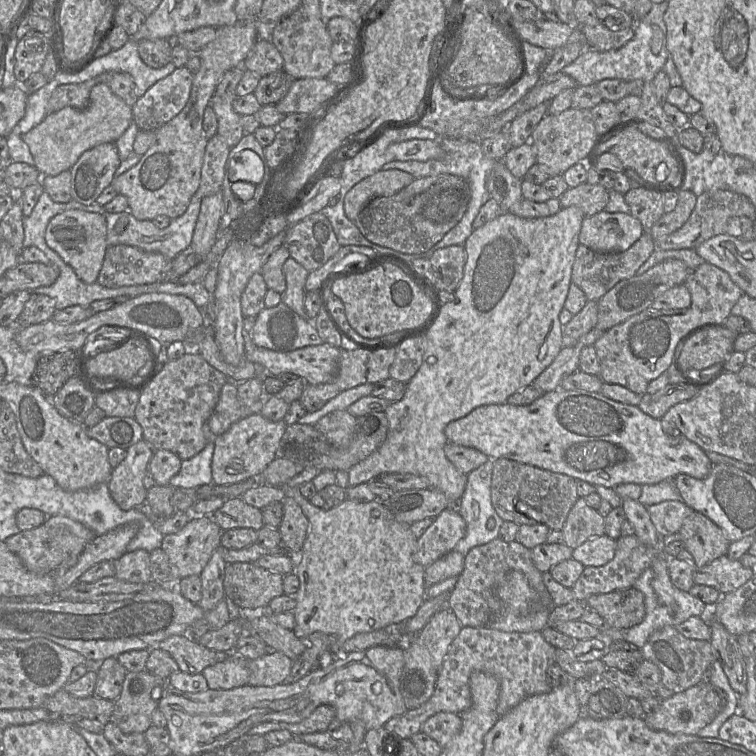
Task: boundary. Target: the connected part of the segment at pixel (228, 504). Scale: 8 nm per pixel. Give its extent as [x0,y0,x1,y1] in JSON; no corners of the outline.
[212,497,263,531]

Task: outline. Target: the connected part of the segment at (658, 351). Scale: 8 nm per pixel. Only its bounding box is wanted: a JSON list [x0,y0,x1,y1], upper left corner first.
[593,262,744,395]

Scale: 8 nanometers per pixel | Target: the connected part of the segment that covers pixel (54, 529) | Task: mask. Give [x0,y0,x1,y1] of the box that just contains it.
[5,516,94,575]

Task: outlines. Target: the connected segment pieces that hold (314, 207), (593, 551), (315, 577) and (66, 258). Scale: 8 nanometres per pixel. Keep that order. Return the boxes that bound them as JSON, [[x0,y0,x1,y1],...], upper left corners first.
[[285,175,342,227],[572,535,616,567],[282,486,427,642],[45,209,107,284]]

